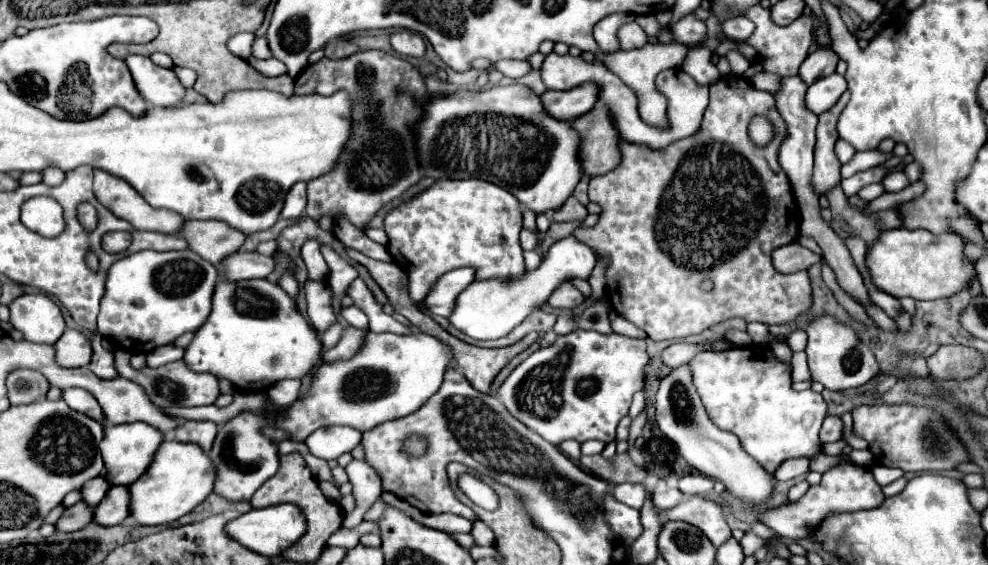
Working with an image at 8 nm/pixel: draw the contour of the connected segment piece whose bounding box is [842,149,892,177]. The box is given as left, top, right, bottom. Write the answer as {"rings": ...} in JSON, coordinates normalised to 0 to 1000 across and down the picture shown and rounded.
{"rings":[[[889,264],[877,267],[877,271],[866,271],[856,292],[852,292],[852,313],[862,313],[864,306],[874,303],[874,299],[885,296],[885,292],[891,292],[891,288],[895,288],[901,278],[903,274],[893,274]]]}

